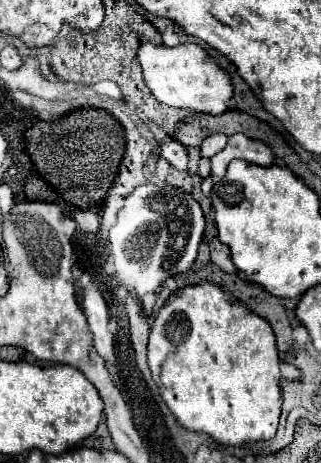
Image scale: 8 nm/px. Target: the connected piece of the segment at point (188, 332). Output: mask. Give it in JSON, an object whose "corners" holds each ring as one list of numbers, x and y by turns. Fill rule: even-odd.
{"corners":[[201,282,185,286,167,300,151,326,147,362,163,402,185,430,203,432,223,446,271,440,277,434,281,416,281,372,273,328,217,284]]}

